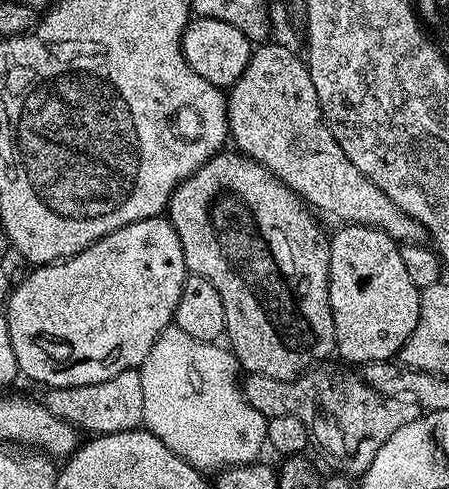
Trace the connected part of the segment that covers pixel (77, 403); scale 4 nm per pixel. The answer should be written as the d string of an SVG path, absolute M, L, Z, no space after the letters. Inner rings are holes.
M137 369L120 372L112 380L100 384L84 384L72 388L49 387L45 391L44 404L52 416L64 420L68 425L85 432L87 435L115 434L137 430L142 426L144 416L144 388L140 385L140 373Z

